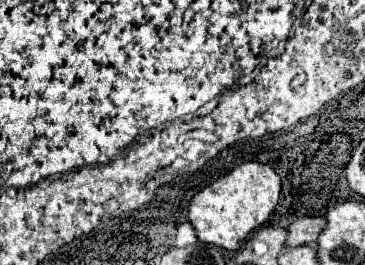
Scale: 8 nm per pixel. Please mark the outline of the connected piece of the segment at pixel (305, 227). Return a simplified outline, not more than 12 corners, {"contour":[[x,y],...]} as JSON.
{"contour":[[302,216],[288,226],[286,246],[296,248],[316,240],[324,218]]}

